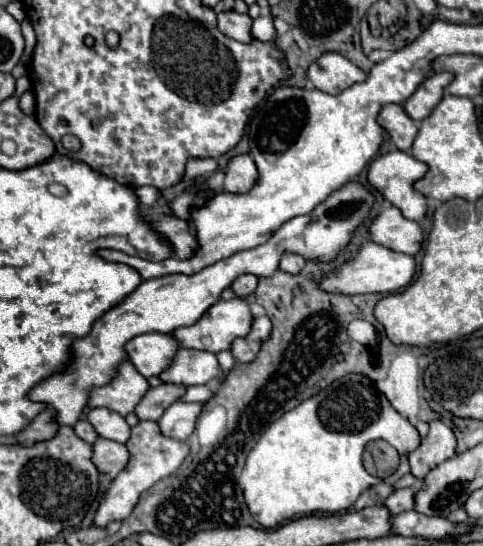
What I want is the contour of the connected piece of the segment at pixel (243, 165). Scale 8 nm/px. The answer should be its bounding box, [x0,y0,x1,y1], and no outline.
[225,155,257,193]

